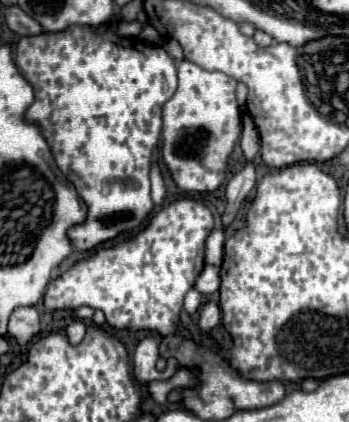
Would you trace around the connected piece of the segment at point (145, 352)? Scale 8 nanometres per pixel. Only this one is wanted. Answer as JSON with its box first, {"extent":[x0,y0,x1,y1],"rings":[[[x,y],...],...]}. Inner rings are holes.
{"extent":[134,337,175,383],"rings":[[[144,337],[134,351],[134,375],[140,383],[168,380],[175,374],[175,370],[165,371],[165,374],[160,373],[156,369],[158,357],[160,357],[158,341],[154,337]]]}

